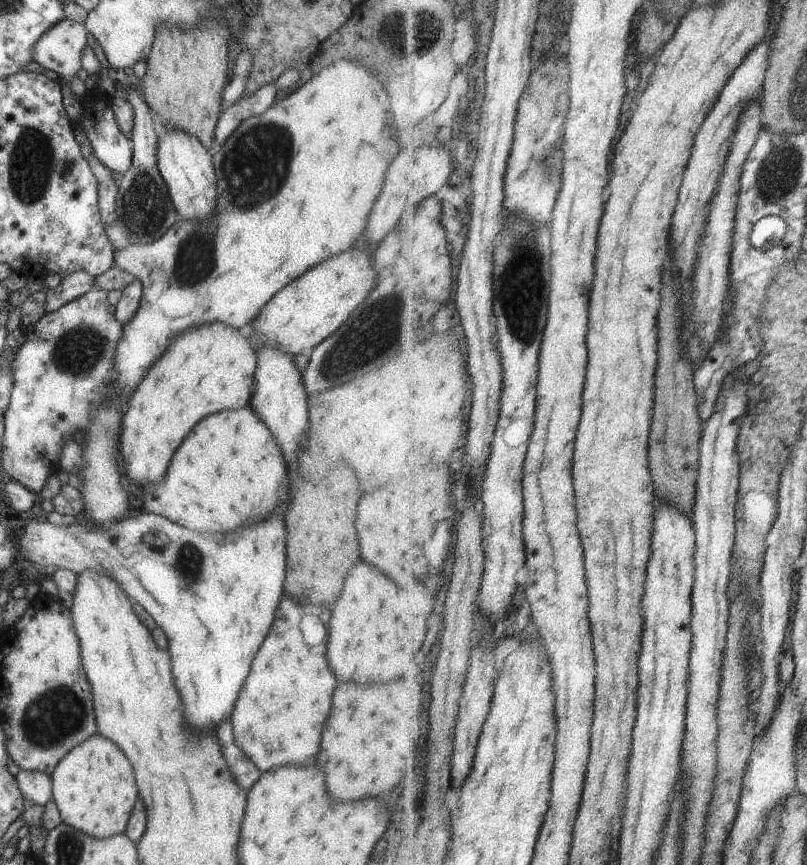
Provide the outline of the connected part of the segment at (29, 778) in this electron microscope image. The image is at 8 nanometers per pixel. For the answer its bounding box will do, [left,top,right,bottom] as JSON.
[15,769,52,807]

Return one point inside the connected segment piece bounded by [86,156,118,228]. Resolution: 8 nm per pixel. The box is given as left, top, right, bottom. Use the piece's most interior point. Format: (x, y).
(106, 190)

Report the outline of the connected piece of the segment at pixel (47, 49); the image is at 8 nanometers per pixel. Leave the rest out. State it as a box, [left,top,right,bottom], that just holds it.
[31,20,87,83]

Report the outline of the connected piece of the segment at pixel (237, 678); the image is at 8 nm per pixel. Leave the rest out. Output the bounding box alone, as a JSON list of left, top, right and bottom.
[12,504,285,731]

